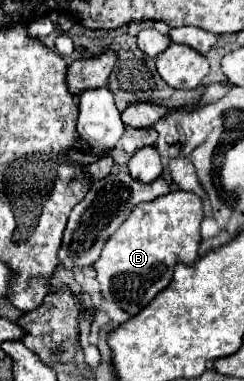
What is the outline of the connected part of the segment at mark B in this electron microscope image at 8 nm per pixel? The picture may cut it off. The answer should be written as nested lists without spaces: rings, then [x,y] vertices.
[[[171,191],[151,203],[141,203],[115,231],[95,261],[97,281],[107,301],[117,303],[129,315],[137,315],[149,301],[163,291],[177,263],[193,265],[201,243],[199,223],[203,219],[201,199],[187,191]]]

